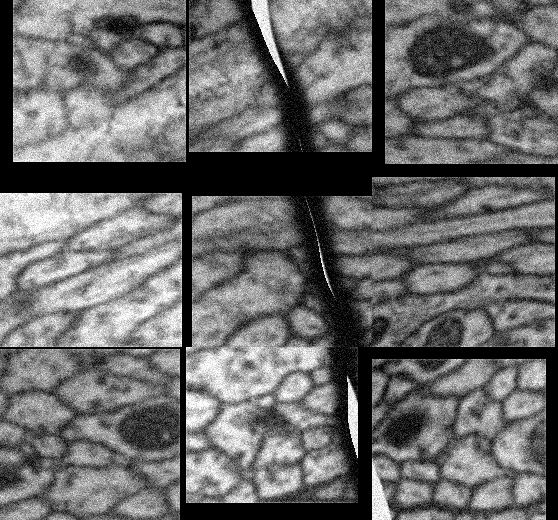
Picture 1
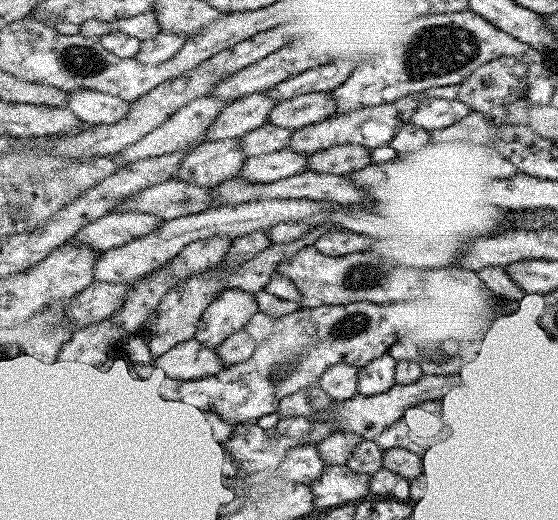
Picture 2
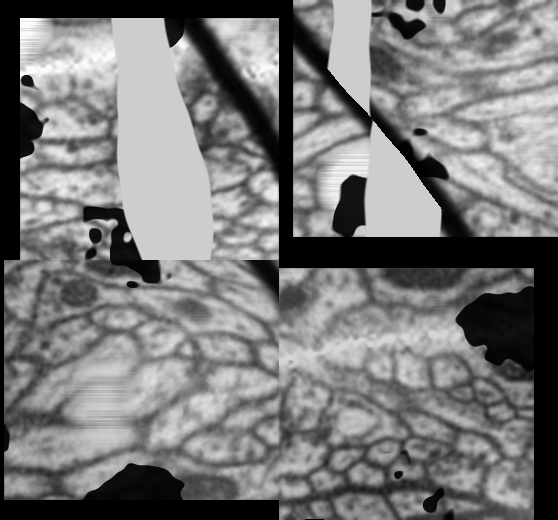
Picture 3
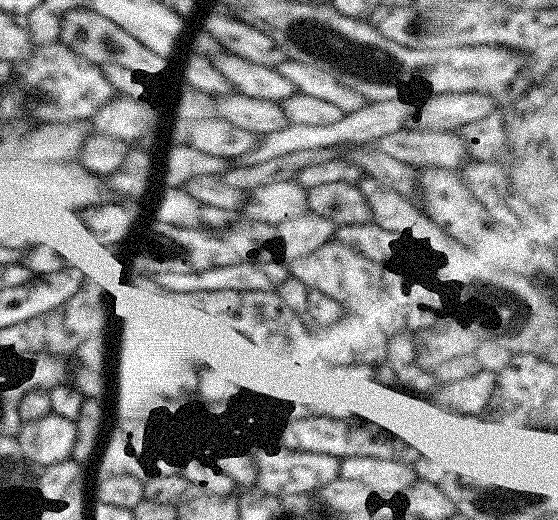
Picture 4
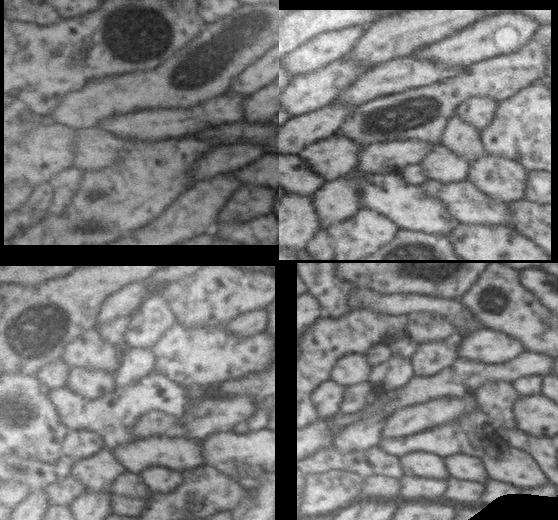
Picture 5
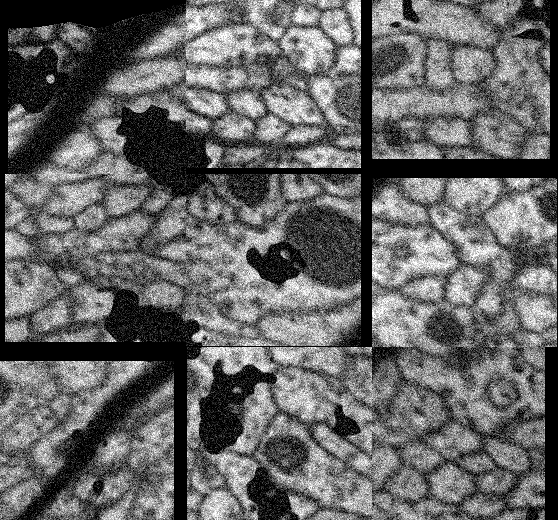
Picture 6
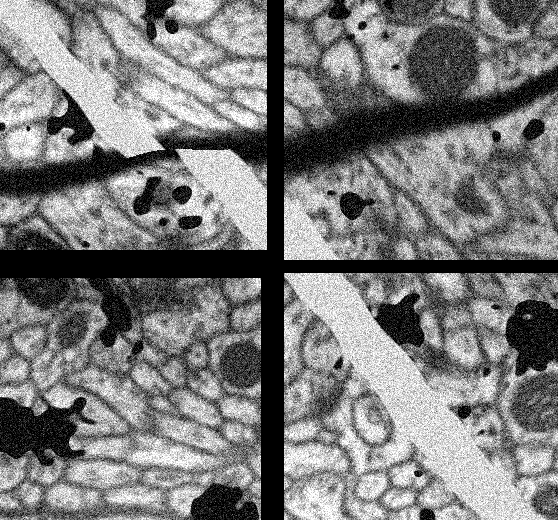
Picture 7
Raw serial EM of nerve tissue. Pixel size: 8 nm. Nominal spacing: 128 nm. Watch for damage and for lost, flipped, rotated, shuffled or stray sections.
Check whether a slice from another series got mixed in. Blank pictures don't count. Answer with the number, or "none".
none

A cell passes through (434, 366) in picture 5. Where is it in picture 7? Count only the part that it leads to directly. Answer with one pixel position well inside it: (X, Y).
(111, 351)

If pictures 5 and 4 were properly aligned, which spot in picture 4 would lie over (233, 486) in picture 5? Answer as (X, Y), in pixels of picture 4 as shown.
(291, 498)

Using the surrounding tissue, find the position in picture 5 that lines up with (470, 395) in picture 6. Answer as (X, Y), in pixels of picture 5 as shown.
(122, 419)

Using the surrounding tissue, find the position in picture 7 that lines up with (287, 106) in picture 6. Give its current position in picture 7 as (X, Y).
(6, 473)

